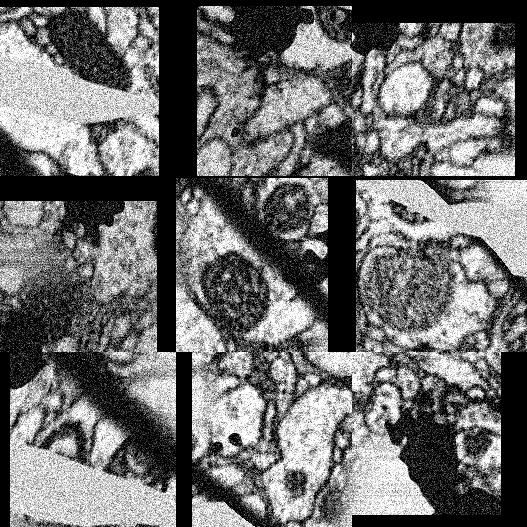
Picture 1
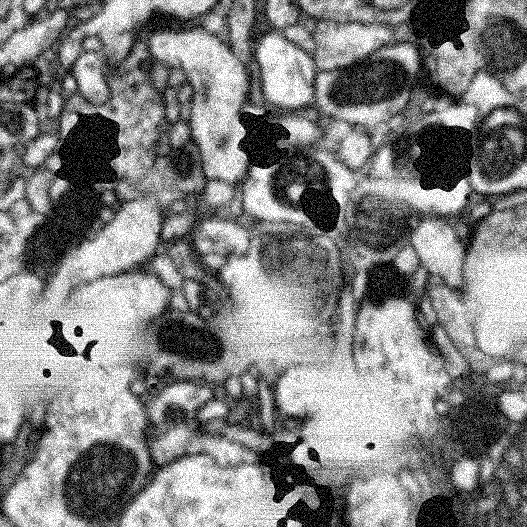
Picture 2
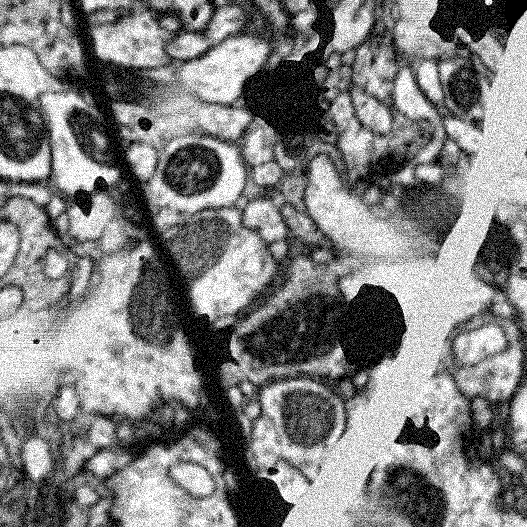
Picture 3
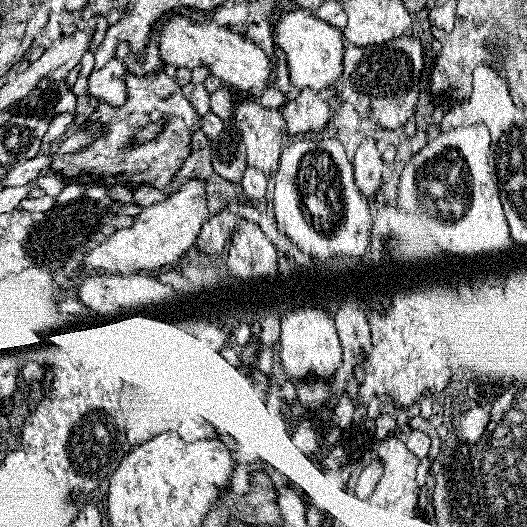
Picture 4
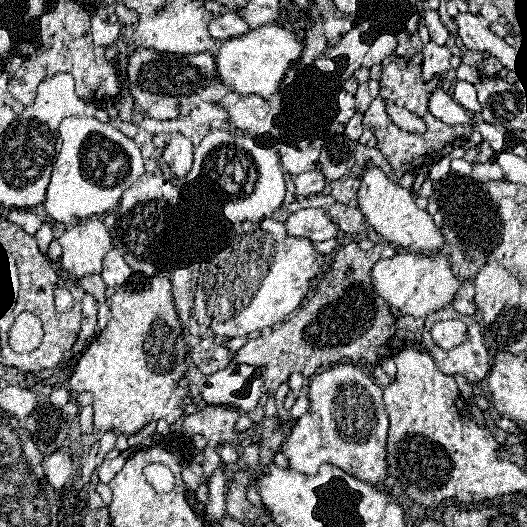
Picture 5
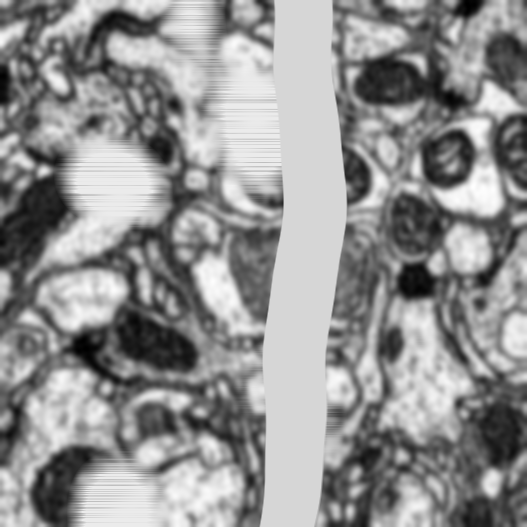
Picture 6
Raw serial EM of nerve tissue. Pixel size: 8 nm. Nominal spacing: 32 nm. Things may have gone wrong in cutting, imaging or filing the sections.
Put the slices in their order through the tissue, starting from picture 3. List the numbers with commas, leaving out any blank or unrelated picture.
3, 5, 4, 6, 2, 1

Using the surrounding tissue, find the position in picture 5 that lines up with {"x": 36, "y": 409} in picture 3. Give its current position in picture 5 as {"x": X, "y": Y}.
{"x": 60, "y": 425}

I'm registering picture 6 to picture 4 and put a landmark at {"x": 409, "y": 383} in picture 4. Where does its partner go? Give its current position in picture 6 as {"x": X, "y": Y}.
{"x": 420, "y": 428}

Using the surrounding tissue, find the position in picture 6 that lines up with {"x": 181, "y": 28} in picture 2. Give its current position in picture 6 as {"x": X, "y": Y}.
{"x": 138, "y": 35}

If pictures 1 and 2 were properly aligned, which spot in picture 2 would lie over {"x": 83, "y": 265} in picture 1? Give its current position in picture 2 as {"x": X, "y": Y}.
{"x": 444, "y": 399}

